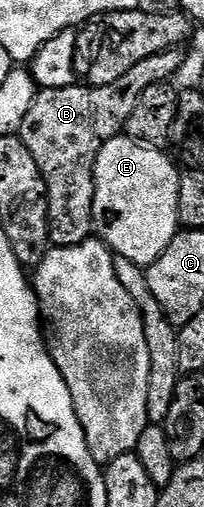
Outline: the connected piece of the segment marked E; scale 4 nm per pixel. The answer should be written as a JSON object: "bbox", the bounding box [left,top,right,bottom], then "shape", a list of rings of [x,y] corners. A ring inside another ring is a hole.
{"bbox":[93,135,180,267],"shape":[[[120,135],[109,139],[105,143],[105,147],[101,147],[101,151],[97,155],[97,163],[95,164],[95,194],[93,195],[93,219],[95,220],[93,229],[97,234],[98,240],[104,242],[112,254],[124,257],[127,261],[132,261],[132,266],[146,267],[152,265],[155,260],[163,254],[165,247],[169,247],[169,243],[173,243],[176,233],[180,232],[179,224],[179,178],[180,170],[175,170],[175,165],[162,153],[162,148],[156,147],[151,143],[135,141],[126,135]]]}

